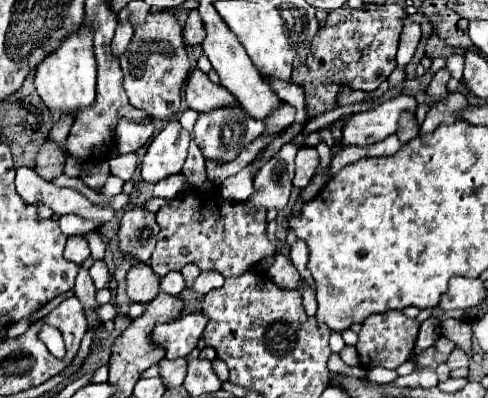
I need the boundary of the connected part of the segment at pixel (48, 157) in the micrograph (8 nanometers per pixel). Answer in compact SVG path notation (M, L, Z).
M46 138L36 156L38 176L42 176L44 180L52 180L54 176L62 174L64 162L66 162L66 150L62 146L56 146L56 142L52 142L50 138Z

